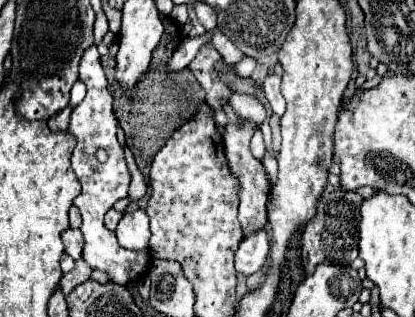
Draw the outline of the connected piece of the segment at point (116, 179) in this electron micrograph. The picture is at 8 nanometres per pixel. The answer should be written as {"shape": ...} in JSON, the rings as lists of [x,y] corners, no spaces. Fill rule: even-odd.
{"shape":[[[89,47],[81,59],[81,71],[79,71],[79,79],[87,85],[87,95],[85,99],[73,109],[71,113],[71,123],[69,129],[71,135],[77,137],[77,147],[73,151],[71,157],[71,165],[73,171],[77,175],[77,179],[83,185],[81,195],[75,199],[77,209],[81,211],[81,233],[85,237],[85,247],[83,247],[83,259],[93,267],[93,269],[101,269],[107,271],[107,275],[111,277],[113,283],[119,285],[127,285],[133,279],[139,279],[141,275],[147,273],[149,269],[149,251],[129,251],[123,249],[117,243],[117,237],[113,231],[107,231],[103,225],[103,215],[107,209],[111,209],[115,205],[115,201],[127,197],[127,189],[131,183],[131,173],[129,167],[125,163],[125,155],[123,155],[123,147],[117,141],[117,119],[113,115],[113,97],[107,89],[107,79],[99,61],[99,53],[97,47]],[[97,149],[105,149],[107,151],[107,161],[101,163],[97,161]]]}

